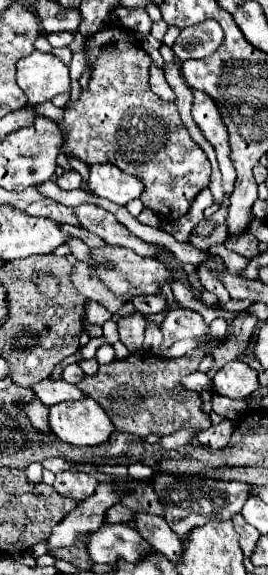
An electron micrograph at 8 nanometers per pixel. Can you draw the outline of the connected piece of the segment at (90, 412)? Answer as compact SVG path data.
M82 398L78 402L64 402L64 404L50 406L50 428L62 442L68 442L72 446L106 444L110 440L110 434L114 432L114 426L108 420L108 414L92 398Z

